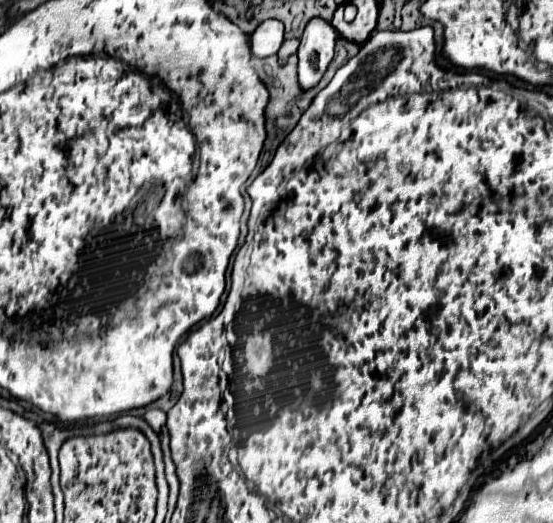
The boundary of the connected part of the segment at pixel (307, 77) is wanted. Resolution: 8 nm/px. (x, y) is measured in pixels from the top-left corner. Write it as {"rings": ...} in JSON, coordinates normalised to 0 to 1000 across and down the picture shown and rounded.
{"rings":[[[564,34],[553,46],[539,92],[539,157],[550,172],[571,164],[604,107],[608,57],[582,34]]]}

